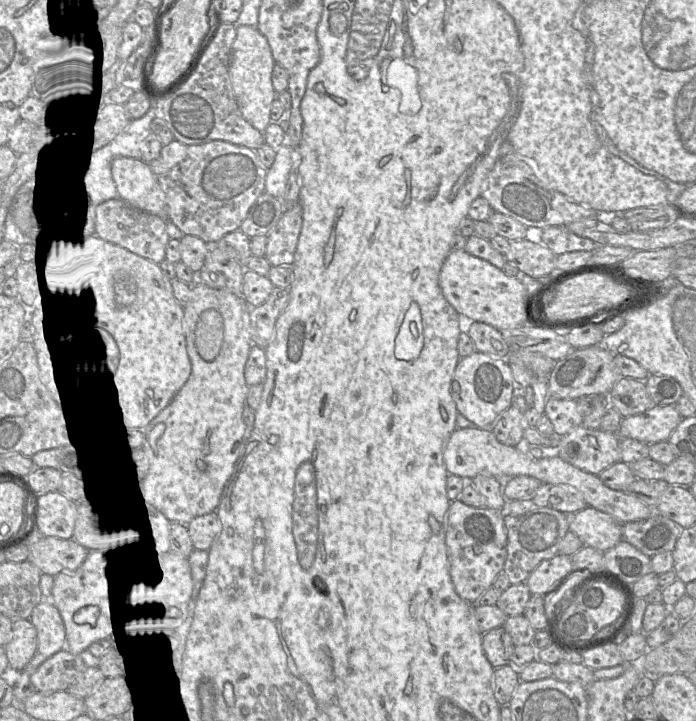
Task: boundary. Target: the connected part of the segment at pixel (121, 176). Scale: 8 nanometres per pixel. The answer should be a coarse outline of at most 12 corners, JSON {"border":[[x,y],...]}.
{"border":[[121,157],[110,166],[118,196],[167,219],[149,164]]}

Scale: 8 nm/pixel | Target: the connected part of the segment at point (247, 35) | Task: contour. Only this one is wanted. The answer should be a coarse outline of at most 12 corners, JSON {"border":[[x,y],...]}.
{"border":[[238,26],[229,69],[242,116],[271,123],[274,65],[257,27]]}

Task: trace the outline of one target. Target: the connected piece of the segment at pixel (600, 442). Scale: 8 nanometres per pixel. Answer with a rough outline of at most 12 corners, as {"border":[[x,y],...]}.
{"border":[[580,425],[556,455],[598,475],[621,461],[618,433]]}

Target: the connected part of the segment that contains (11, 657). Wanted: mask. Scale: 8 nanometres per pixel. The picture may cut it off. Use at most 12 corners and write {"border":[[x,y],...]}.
{"border":[[29,619],[13,620],[4,646],[12,672],[21,672],[38,647]]}

